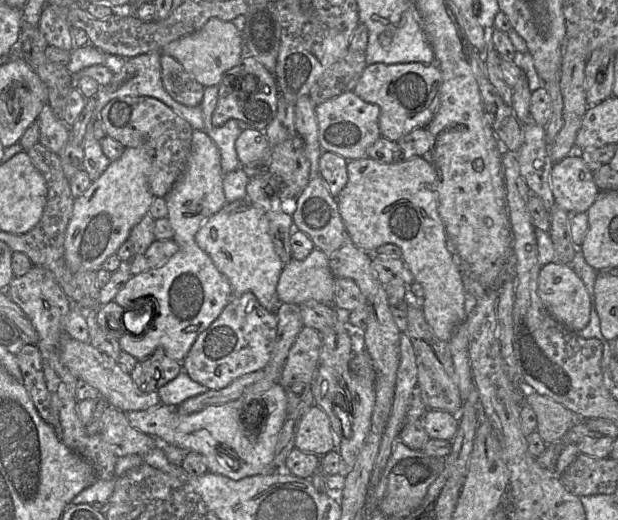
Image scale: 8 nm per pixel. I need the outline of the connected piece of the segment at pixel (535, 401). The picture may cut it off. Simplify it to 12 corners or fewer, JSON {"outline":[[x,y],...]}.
{"outline":[[536,391],[524,403],[546,444],[577,422],[574,412]]}

